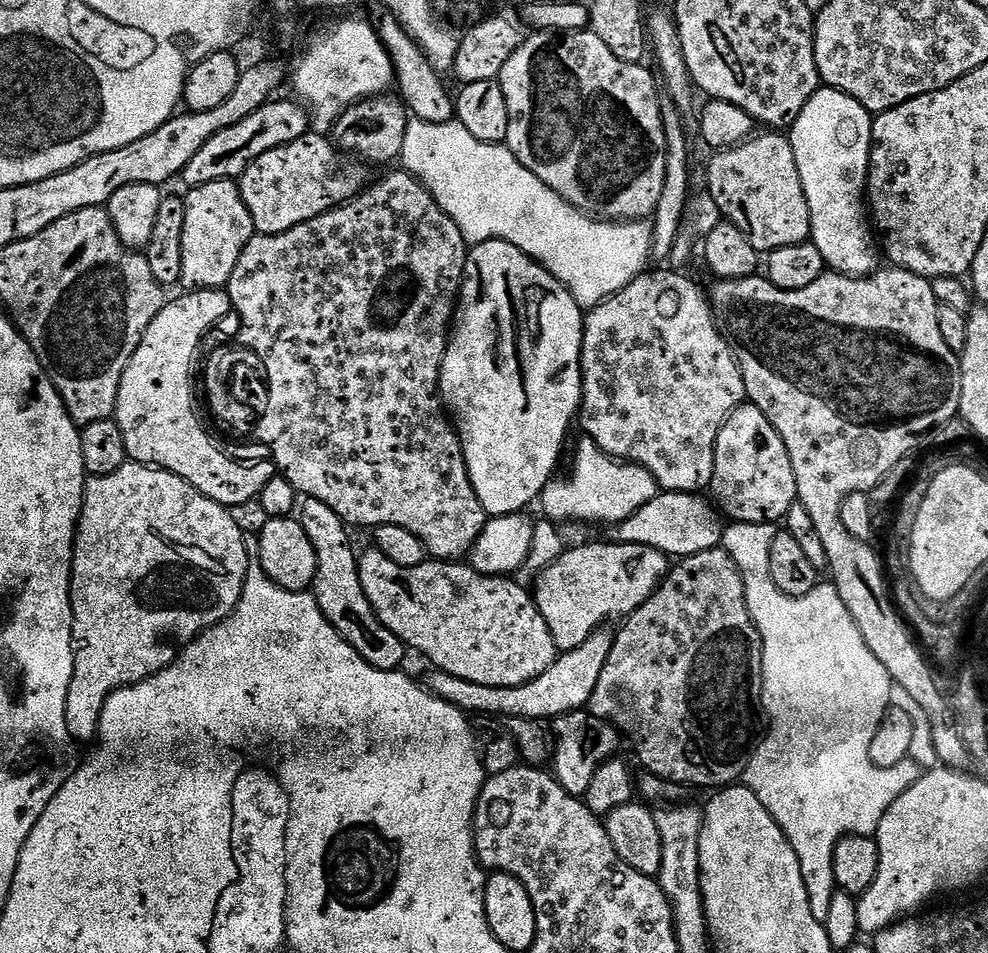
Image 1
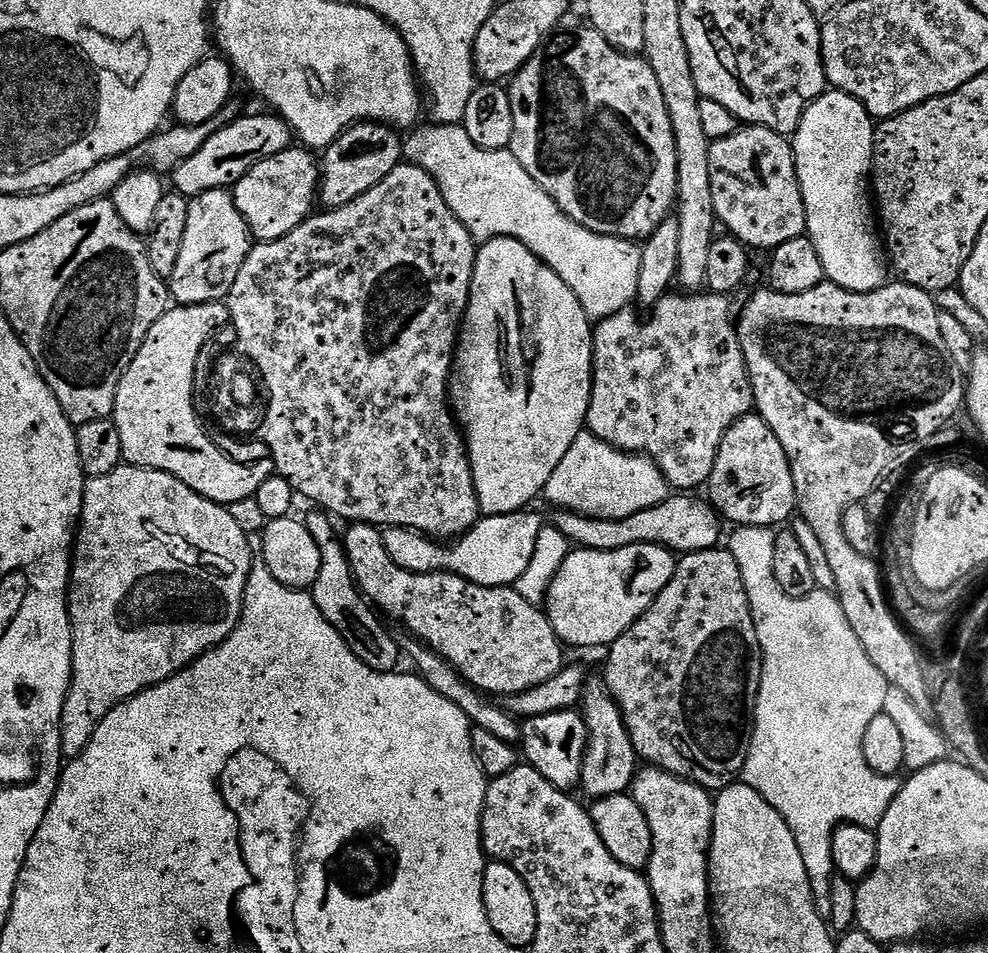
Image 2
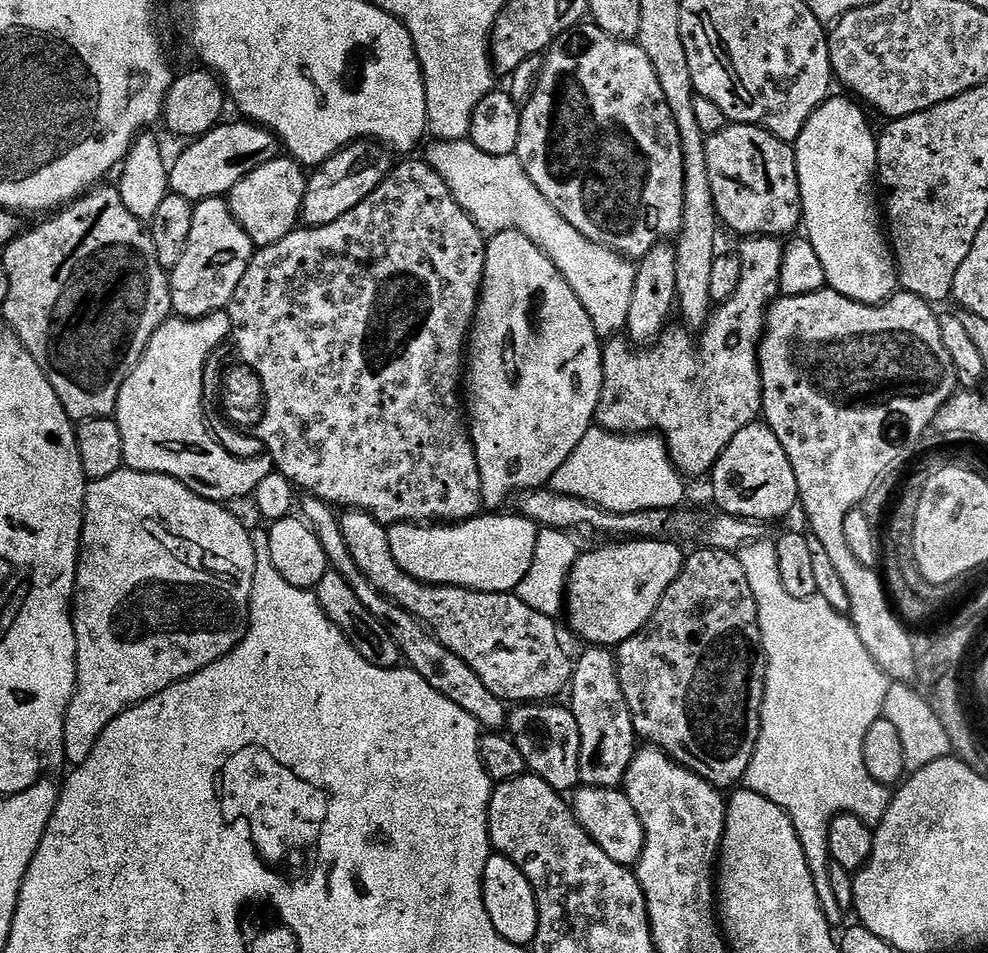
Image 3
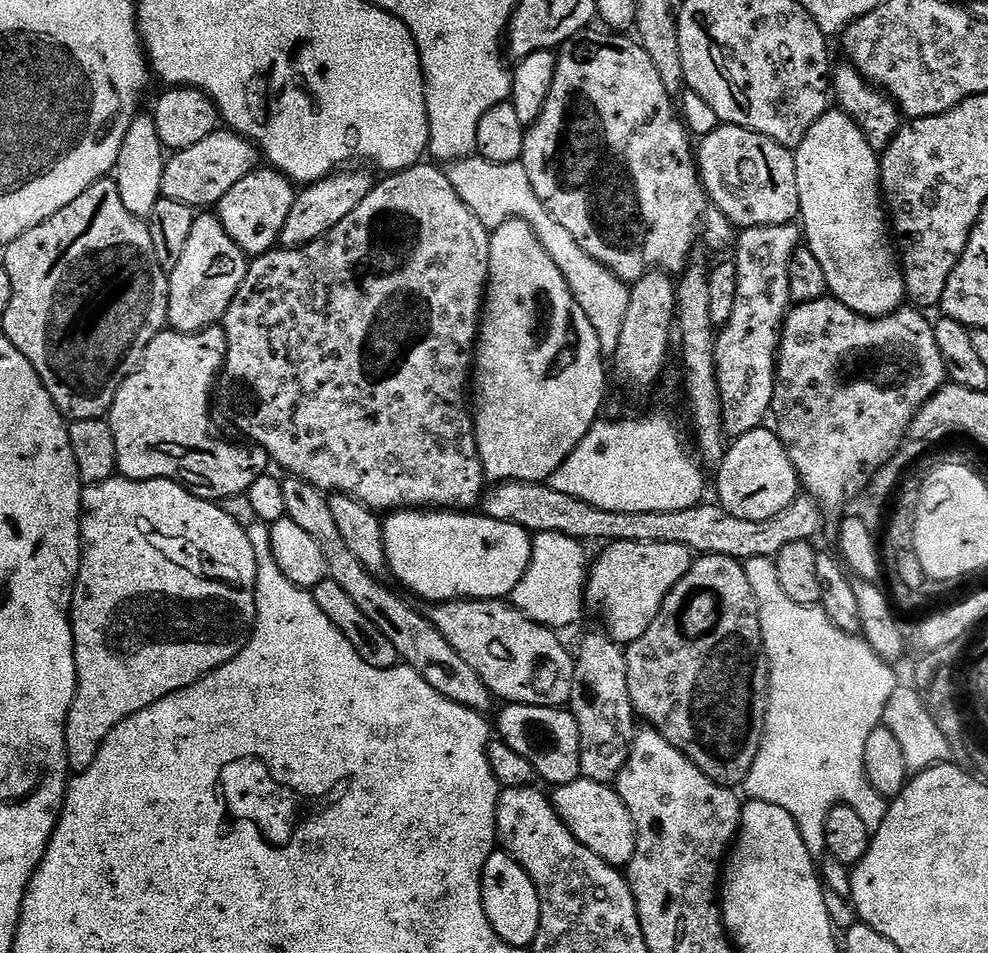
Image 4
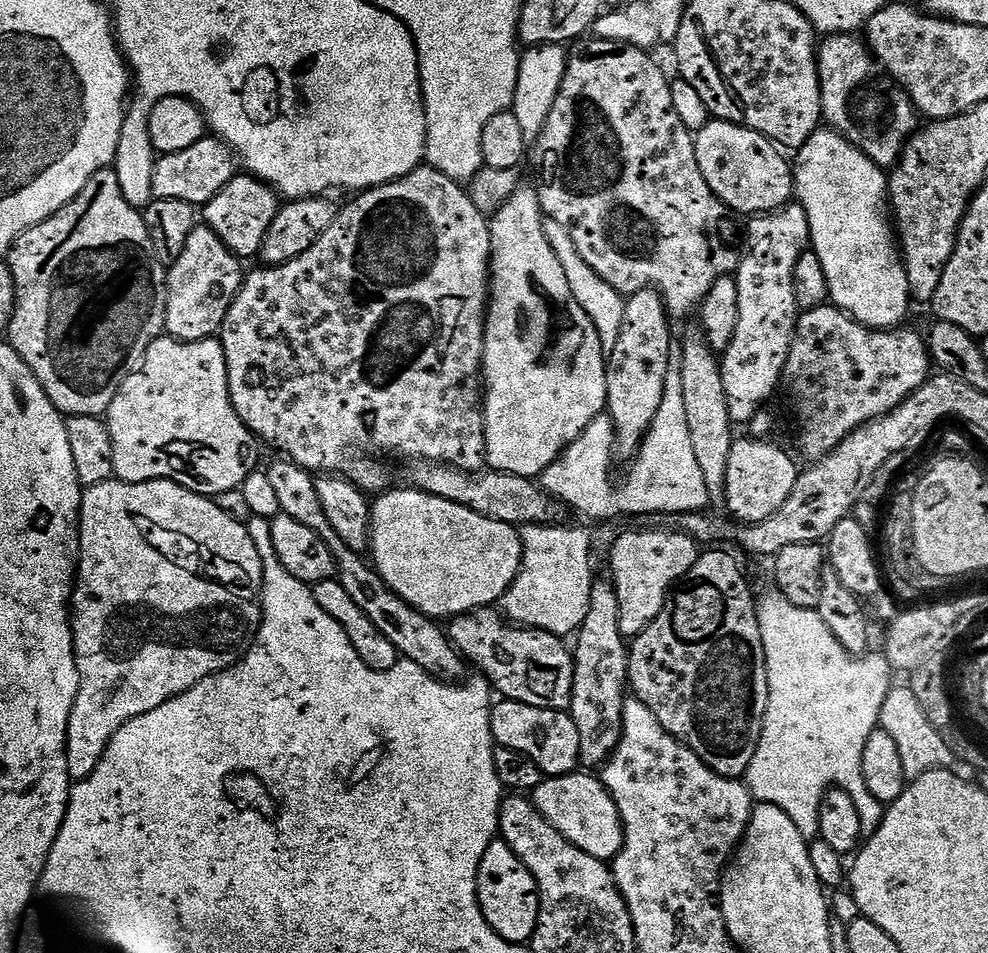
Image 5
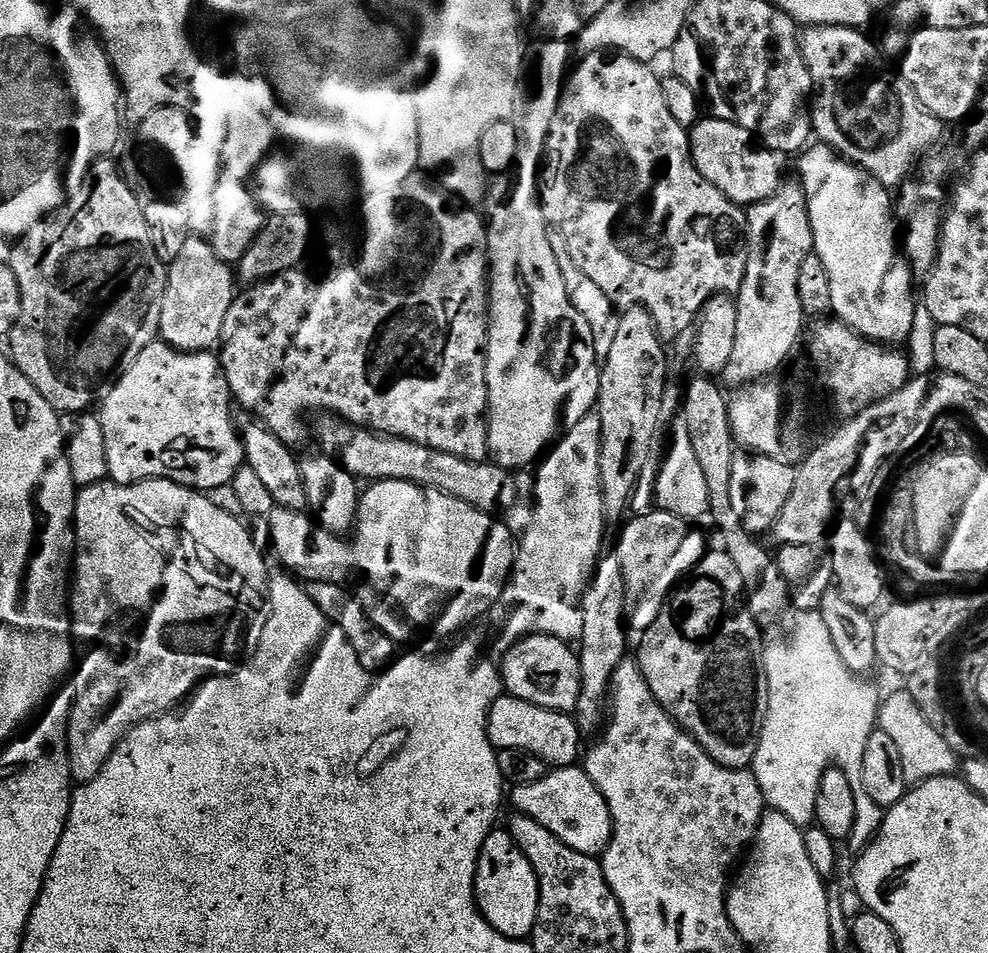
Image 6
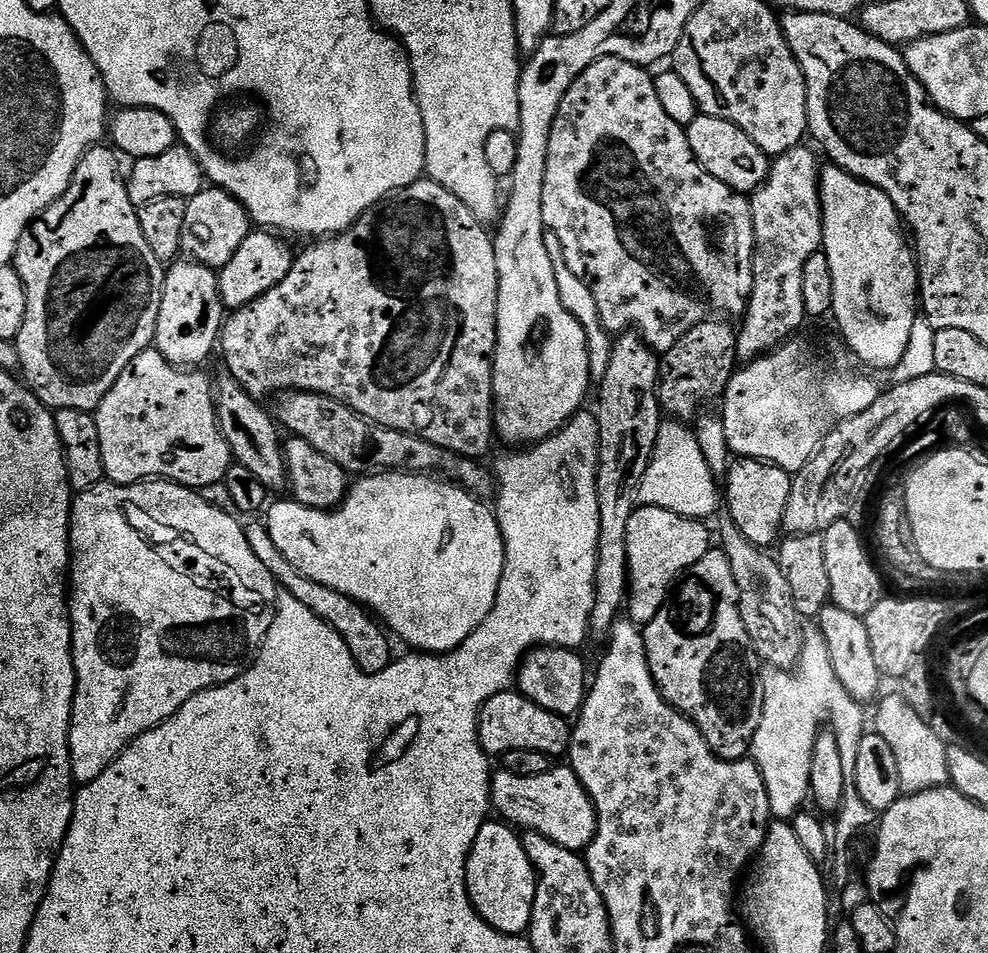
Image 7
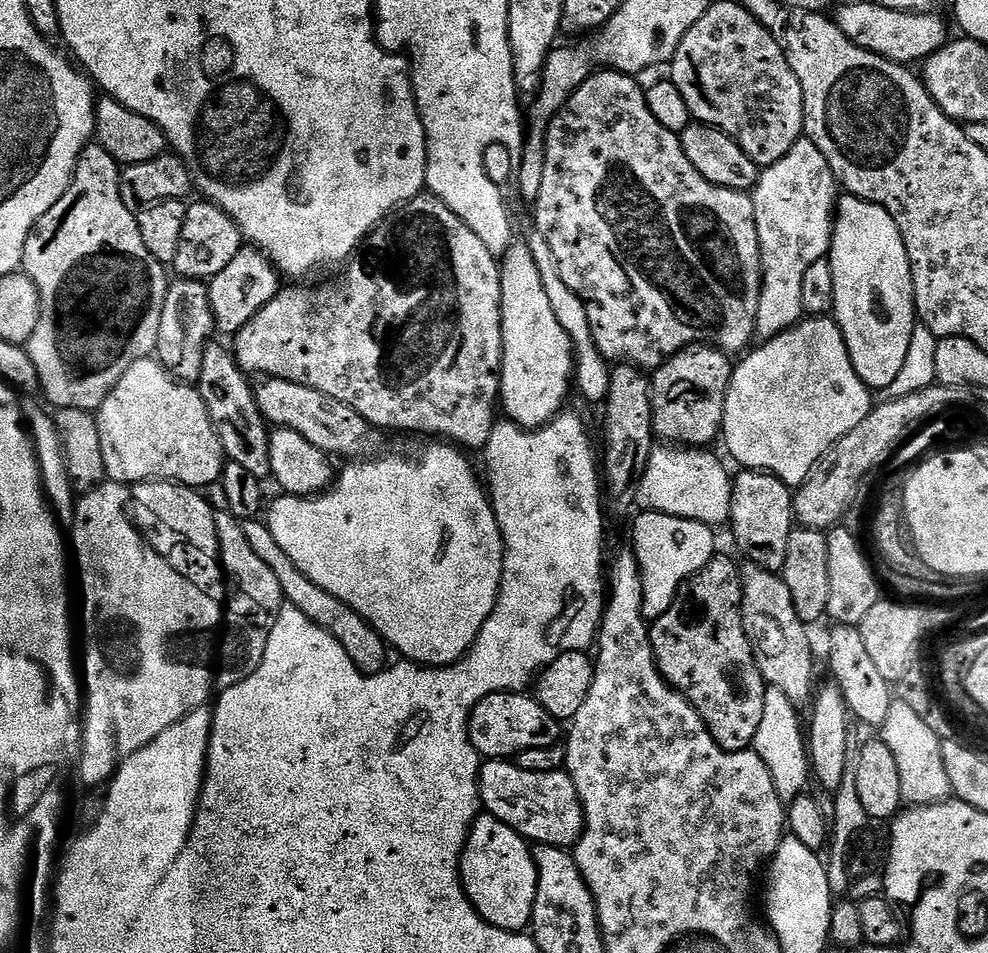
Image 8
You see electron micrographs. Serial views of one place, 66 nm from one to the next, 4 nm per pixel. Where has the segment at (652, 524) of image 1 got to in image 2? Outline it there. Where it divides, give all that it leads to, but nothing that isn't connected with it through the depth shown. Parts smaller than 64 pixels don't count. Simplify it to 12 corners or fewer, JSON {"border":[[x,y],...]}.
{"border":[[674,494],[620,520],[564,509],[551,527],[573,545],[658,544],[676,554],[717,547],[721,517]]}

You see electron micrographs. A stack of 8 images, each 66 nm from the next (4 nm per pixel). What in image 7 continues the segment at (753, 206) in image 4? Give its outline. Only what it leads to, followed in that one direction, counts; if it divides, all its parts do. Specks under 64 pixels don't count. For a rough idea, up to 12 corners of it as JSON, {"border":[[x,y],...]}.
{"border":[[700,114],[696,160],[737,194],[764,187],[770,157],[738,126]]}

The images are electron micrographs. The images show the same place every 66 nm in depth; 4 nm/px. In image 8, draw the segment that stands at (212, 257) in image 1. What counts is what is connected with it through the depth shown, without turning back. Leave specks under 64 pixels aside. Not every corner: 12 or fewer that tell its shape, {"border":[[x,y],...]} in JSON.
{"border":[[173,279],[155,355],[169,376],[199,381],[217,331],[207,283]]}

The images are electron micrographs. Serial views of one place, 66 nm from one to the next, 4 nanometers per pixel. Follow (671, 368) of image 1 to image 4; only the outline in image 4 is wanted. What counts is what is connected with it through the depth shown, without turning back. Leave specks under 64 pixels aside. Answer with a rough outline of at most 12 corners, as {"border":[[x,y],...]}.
{"border":[[795,223],[747,229],[716,338],[724,430],[769,419]]}

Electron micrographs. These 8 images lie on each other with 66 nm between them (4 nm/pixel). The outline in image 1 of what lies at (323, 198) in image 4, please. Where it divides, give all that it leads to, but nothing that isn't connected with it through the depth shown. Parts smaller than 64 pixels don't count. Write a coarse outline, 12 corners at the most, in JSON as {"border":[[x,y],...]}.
{"border":[[396,94],[361,100],[334,125],[337,149],[399,161],[410,113]]}

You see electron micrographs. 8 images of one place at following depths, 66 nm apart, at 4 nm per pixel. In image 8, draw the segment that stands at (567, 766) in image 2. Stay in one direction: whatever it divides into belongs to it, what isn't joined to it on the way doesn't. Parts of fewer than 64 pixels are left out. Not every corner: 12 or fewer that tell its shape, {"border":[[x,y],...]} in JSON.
{"border":[[528,694],[476,707],[472,744],[489,761],[561,743],[561,721]]}

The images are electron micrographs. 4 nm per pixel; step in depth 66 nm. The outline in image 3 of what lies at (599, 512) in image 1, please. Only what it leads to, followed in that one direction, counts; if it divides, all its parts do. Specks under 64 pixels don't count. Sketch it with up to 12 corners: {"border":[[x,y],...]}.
{"border":[[593,426],[551,483],[607,512],[676,510],[656,434]]}

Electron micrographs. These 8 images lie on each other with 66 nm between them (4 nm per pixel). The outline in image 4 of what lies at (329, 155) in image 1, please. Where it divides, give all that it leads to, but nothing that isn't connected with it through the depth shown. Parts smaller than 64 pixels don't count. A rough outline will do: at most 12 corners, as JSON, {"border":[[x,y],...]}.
{"border":[[271,166],[246,174],[218,215],[244,255],[277,247],[297,189]]}

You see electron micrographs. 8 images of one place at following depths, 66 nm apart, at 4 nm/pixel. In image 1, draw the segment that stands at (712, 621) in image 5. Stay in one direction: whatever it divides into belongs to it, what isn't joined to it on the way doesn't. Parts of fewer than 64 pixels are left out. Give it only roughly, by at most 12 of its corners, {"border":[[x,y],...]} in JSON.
{"border":[[723,547],[615,633],[590,711],[647,771],[719,790],[764,651]]}

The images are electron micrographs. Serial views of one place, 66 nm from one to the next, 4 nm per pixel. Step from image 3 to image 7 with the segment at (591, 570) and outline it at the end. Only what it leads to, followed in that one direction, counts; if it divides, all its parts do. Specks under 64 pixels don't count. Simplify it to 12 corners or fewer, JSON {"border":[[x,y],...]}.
{"border":[[637,507],[626,612],[647,626],[713,551],[707,523]]}

